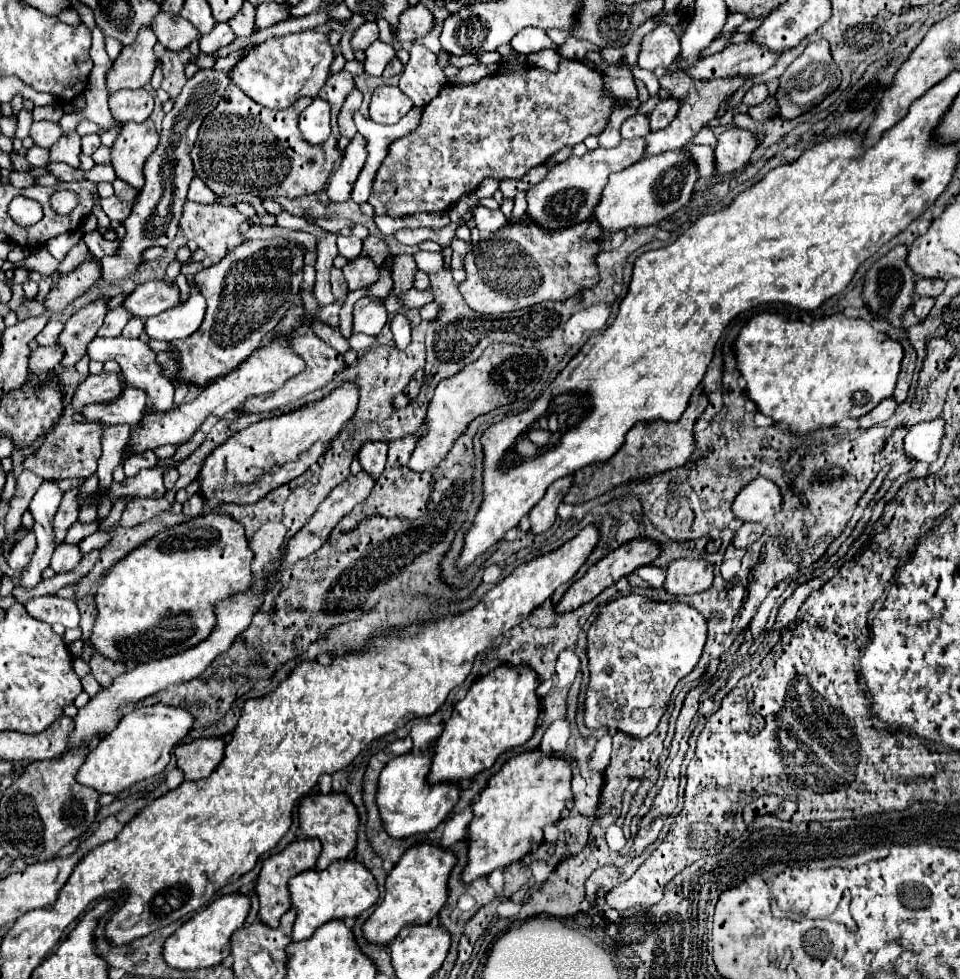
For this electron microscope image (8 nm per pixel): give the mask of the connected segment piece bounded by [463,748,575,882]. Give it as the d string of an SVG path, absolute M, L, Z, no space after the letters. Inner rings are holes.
M539 748L531 752L521 752L509 758L503 768L489 778L487 788L481 792L481 798L473 802L475 818L469 824L469 862L463 872L463 882L473 882L481 876L491 874L495 868L509 866L515 860L521 860L531 848L537 848L543 842L543 830L549 824L555 824L561 818L561 812L567 810L567 802L571 802L571 776L573 776L573 762L567 758L555 758L543 754Z

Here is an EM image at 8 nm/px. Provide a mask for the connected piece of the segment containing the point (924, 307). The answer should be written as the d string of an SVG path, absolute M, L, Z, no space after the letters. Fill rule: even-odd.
M919 298L917 300L917 304L913 306L913 312L915 312L915 316L919 318L919 320L923 320L927 314L929 314L929 310L933 308L933 302L935 302L935 298Z

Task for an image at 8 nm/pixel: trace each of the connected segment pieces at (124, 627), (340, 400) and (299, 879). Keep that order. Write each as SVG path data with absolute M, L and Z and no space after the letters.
M201 514L185 524L165 528L157 538L149 538L131 550L123 560L109 568L97 586L97 620L91 634L91 646L113 662L145 664L189 650L203 642L215 626L213 606L251 584L253 552L247 546L243 526L223 514Z
M345 382L341 388L329 394L329 398L321 398L321 402L309 402L309 406L301 406L293 412L243 428L215 448L205 460L199 472L201 494L207 500L217 498L233 504L253 504L271 490L295 480L321 460L327 444L333 442L333 438L343 430L345 422L357 412L357 402L357 386L353 386L353 382Z
M353 860L331 862L329 868L321 872L307 870L303 874L297 874L289 880L289 892L291 892L291 904L297 910L297 920L293 924L295 942L309 938L321 924L329 920L359 916L363 910L373 906L379 898L379 890L373 874L365 870L361 862L353 862Z

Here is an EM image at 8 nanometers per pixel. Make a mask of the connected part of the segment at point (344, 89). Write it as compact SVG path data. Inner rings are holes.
M341 70L341 72L329 76L329 80L327 80L327 102L331 104L332 133L327 138L327 142L323 142L321 146L311 146L309 142L303 140L303 136L301 136L299 128L297 128L299 112L305 106L311 104L311 98L299 98L293 106L289 106L285 110L269 110L269 108L263 108L261 104L255 104L253 100L249 100L249 96L245 96L245 92L239 86L231 84L227 88L227 94L217 104L217 108L213 112L209 112L209 116L201 124L197 142L195 142L193 150L191 150L195 174L217 196L253 194L253 196L259 196L261 200L265 200L265 198L277 198L277 196L299 198L299 196L307 196L307 194L319 192L327 184L327 178L331 176L333 162L343 156L343 152L337 146L337 142L339 142L339 138L337 138L339 136L338 114L339 108L343 106L345 98L353 92L353 88L355 88L355 80L353 80L353 76L347 70Z

